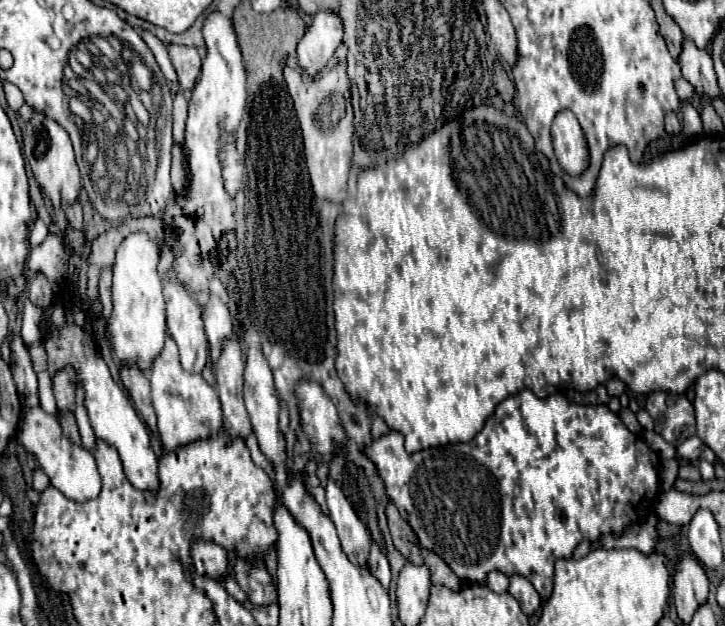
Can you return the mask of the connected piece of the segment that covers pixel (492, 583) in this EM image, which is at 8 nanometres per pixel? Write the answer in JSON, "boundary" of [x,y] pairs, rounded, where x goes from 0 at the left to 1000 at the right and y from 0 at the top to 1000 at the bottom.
{"boundary":[[[677,914],[677,917],[672,920],[672,930],[669,930],[669,933],[672,933],[674,942],[680,942],[680,946],[699,946],[702,927],[699,927],[699,920],[697,920],[694,914]]]}

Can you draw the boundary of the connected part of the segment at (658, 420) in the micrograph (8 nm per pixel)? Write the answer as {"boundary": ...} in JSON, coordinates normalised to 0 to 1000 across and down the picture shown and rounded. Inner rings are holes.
{"boundary":[[[903,626],[892,636],[890,652],[903,674],[903,690],[912,693],[928,712],[945,706],[945,681],[948,681],[948,700],[961,690],[956,649],[939,629]]]}

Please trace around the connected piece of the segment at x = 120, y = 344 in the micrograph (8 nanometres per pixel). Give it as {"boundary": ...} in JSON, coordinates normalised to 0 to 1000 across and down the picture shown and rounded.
{"boundary":[[[181,371],[161,399],[156,422],[156,502],[150,530],[156,534],[156,572],[164,578],[186,578],[203,591],[228,546],[228,476],[217,435],[222,393],[203,371]]]}

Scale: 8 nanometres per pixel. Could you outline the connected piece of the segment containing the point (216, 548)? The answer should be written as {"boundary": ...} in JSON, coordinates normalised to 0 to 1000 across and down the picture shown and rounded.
{"boundary":[[[277,859],[263,863],[263,891],[266,891],[269,911],[274,917],[280,911],[294,927],[305,927],[305,920],[316,914],[313,879],[297,866],[280,866]]]}

